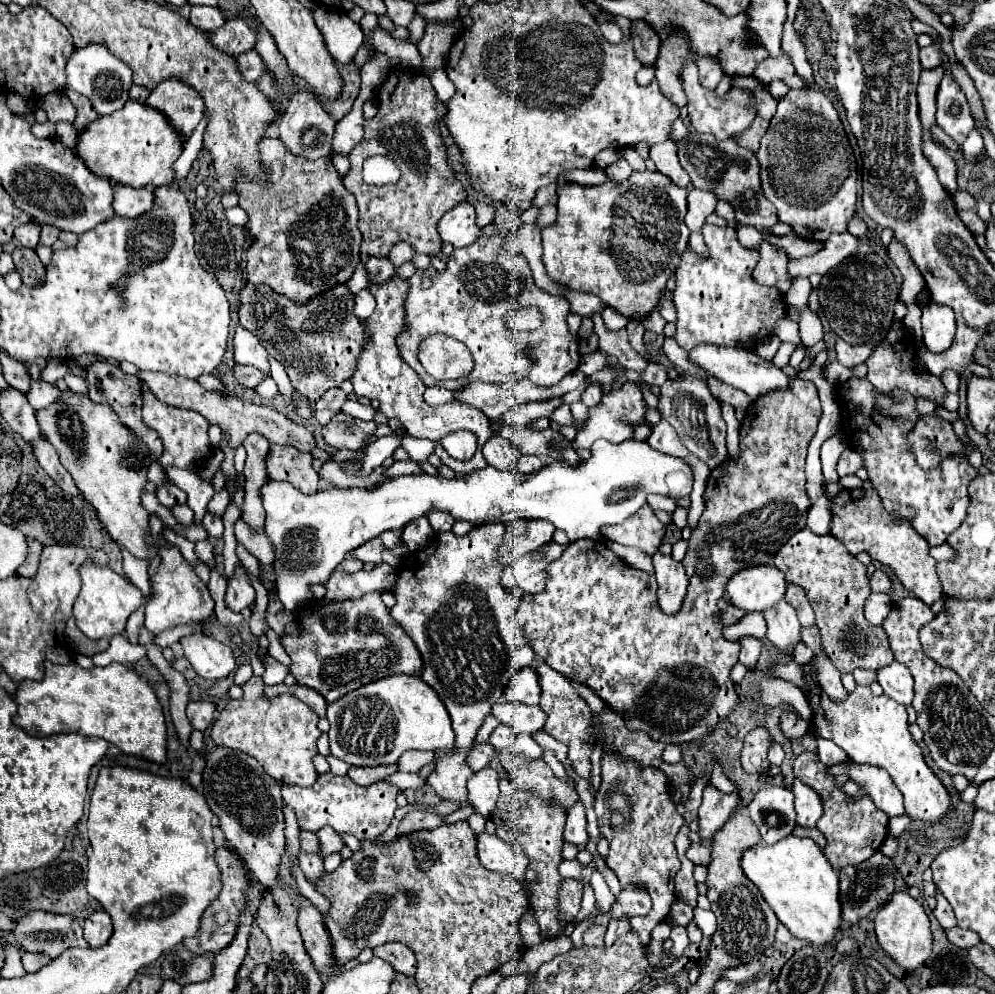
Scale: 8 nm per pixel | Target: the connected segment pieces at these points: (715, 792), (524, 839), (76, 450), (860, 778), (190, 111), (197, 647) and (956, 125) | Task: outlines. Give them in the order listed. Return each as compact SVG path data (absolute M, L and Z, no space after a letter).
M709 784L703 792L703 802L699 806L701 836L709 840L717 830L721 830L725 826L725 820L731 818L731 814L737 810L739 804L741 804L739 788L731 794L725 794L713 784Z
M501 778L499 782L501 794L497 800L497 806L493 810L493 822L497 826L497 836L513 846L519 846L525 850L529 856L529 872L527 872L527 882L535 882L533 886L533 896L531 896L531 906L537 912L537 922L541 926L541 934L547 938L553 938L559 934L557 928L557 888L561 884L561 876L557 872L557 864L563 860L561 858L561 846L563 846L563 828L565 828L565 812L547 802L539 800L527 792L515 790L509 778Z
M63 392L53 406L37 412L37 422L47 440L57 448L61 464L73 476L83 498L97 512L107 534L135 558L145 560L149 568L155 568L161 562L159 548L169 542L161 534L151 534L149 512L141 504L147 468L151 464L145 444L117 420L117 414L113 414L107 404L93 404L85 394Z
M853 764L851 770L847 772L861 788L867 790L867 796L873 798L877 808L887 812L889 816L899 816L905 814L903 808L903 796L893 784L891 776L875 766L869 764Z
M177 76L159 82L155 90L151 90L147 98L147 106L165 112L169 122L177 130L181 130L185 138L189 138L189 134L199 124L205 110L199 92L195 92L189 84L185 84Z
M191 634L179 640L185 658L191 662L195 672L207 680L221 680L235 672L235 656L229 644L223 644L205 634Z
M945 72L937 90L937 124L957 142L965 140L975 128L969 102L949 72Z

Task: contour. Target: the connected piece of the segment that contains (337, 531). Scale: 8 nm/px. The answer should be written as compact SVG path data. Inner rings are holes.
M597 440L591 448L591 458L583 460L579 468L549 464L541 472L521 474L487 466L481 472L453 480L409 474L389 478L377 490L329 488L311 496L301 494L289 482L269 482L261 488L261 498L267 512L265 534L275 548L273 584L285 610L295 612L309 600L315 600L309 586L325 584L351 550L385 530L399 530L435 508L449 512L455 520L469 520L475 526L539 518L563 530L571 542L581 538L605 540L601 526L621 524L645 504L649 494L677 500L689 496L691 490L693 472L683 458L663 454L639 440L625 440L621 444Z

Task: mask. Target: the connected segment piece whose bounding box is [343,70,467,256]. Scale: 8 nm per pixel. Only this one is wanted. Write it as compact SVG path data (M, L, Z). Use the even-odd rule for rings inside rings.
M389 70L385 74L381 86L379 86L377 98L379 98L379 112L377 112L375 118L365 120L365 124L363 124L365 126L365 138L349 152L351 170L343 178L345 188L355 194L357 206L359 206L359 230L361 230L361 236L363 236L361 252L365 256L387 256L395 242L407 240L409 244L413 244L413 248L417 252L435 256L435 254L441 252L441 238L439 238L439 232L437 232L437 222L441 220L441 216L445 212L459 206L467 198L467 188L457 180L455 170L447 160L447 146L443 142L441 132L437 130L437 122L447 114L447 108L437 98L429 78L421 72L415 72L415 74L401 72L401 74L397 74L397 70ZM371 156L387 156L387 158L395 160L395 164L401 170L401 178L395 184L387 184L387 186L365 184L363 178L361 178L361 170L363 170L363 162Z

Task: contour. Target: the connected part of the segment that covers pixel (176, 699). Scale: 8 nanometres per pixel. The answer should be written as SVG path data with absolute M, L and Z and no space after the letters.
M141 628L141 640L139 644L147 646L147 658L159 668L159 672L165 676L169 688L171 688L171 718L173 718L173 724L177 728L177 734L181 738L181 742L187 746L189 742L189 734L193 732L187 716L185 716L185 706L189 702L189 686L187 686L187 680L171 668L171 664L163 658L161 654L161 648L153 644L153 634L145 628Z

